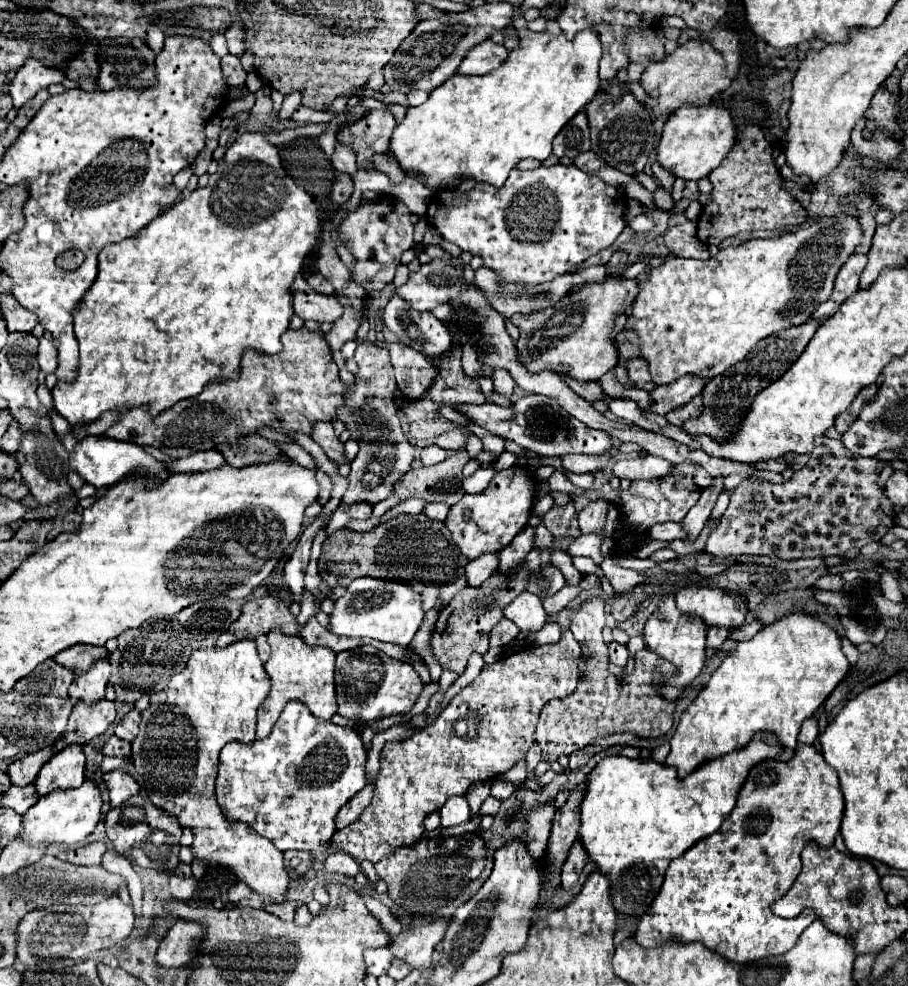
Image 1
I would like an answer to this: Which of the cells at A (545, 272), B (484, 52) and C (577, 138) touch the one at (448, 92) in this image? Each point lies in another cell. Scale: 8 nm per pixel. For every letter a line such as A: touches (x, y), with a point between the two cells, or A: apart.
A: touches (494, 185)
B: touches (486, 73)
C: touches (562, 127)

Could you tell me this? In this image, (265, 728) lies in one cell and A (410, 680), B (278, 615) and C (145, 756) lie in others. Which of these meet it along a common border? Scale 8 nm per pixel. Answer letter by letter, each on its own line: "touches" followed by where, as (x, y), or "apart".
A: touches (335, 683)
B: touches (281, 631)
C: touches (263, 700)

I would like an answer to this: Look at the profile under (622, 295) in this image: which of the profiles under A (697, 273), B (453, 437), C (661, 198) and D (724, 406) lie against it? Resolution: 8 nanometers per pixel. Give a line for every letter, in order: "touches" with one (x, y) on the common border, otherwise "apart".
A: touches (639, 292)
B: apart
C: apart
D: apart

